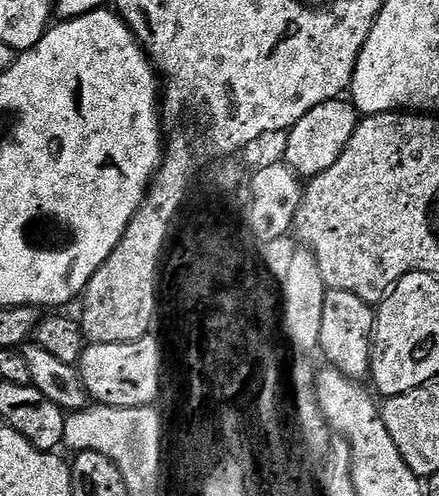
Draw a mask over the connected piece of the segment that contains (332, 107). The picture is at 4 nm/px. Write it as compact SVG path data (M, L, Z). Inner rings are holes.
M344 97L331 99L314 109L310 109L310 113L306 113L306 117L299 119L288 131L283 162L301 180L311 181L316 175L321 175L323 171L330 169L330 165L334 165L334 161L338 161L338 157L346 149L350 137L354 137L354 129L356 128L357 122L358 112L356 108Z

